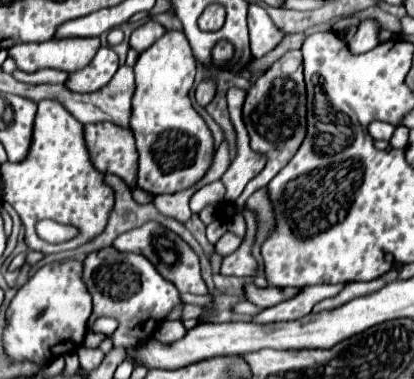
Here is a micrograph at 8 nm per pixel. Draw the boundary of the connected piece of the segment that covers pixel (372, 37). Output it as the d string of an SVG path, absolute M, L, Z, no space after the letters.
M365 18L365 20L361 20L359 26L357 26L357 32L355 32L353 38L349 40L351 52L355 52L355 54L369 52L369 50L375 48L377 44L381 44L379 34L381 34L381 24L379 24L375 18Z

